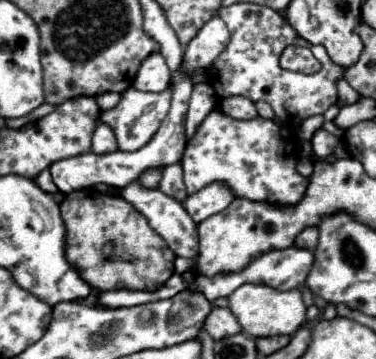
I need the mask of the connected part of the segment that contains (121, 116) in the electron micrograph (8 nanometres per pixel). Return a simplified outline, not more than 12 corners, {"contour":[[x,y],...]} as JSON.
{"contour":[[131,86],[99,122],[111,126],[119,150],[143,148],[169,112],[171,86]]}

